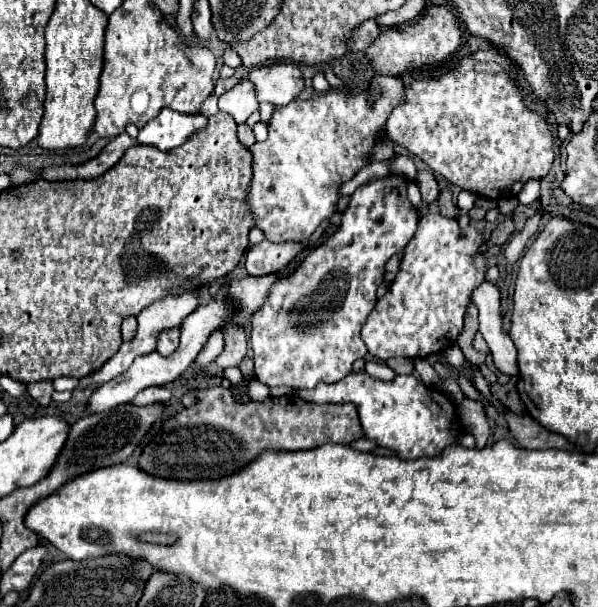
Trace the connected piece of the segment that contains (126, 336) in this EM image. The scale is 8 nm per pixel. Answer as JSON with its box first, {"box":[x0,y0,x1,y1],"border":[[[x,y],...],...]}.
{"box":[121,316,137,340],"border":[[[133,316],[125,318],[125,320],[123,320],[123,324],[121,324],[121,334],[123,334],[123,340],[133,340],[135,330],[137,330],[137,320],[135,320]]]}

